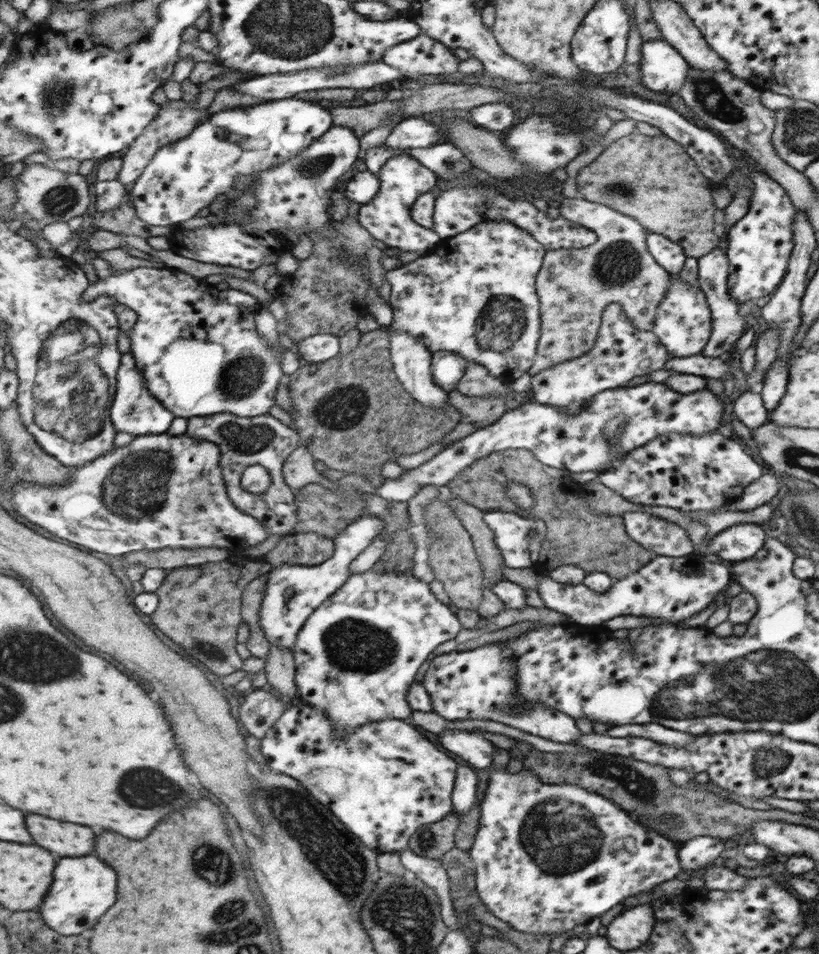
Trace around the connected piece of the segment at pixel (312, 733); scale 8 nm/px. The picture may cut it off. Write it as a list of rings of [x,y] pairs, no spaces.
[[[297,702],[262,740],[262,753],[267,759],[267,767],[300,780],[320,802],[338,814],[368,848],[378,853],[403,854],[409,848],[410,836],[420,826],[438,822],[452,812],[455,805],[450,798],[454,798],[454,778],[458,778],[456,762],[426,740],[420,730],[404,720],[362,724],[354,732],[348,732],[346,738],[344,735],[336,736],[334,730],[336,724],[327,712],[312,708],[306,702]]]

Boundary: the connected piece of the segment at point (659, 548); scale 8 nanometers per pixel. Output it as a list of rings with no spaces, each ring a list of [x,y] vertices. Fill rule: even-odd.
[[[642,511],[626,512],[622,518],[630,538],[656,556],[683,557],[692,553],[688,533],[678,524]]]

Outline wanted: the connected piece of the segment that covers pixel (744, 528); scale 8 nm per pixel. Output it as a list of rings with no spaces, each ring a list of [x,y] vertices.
[[[737,523],[718,532],[708,543],[708,552],[718,555],[727,564],[740,562],[766,546],[764,530],[758,523]]]

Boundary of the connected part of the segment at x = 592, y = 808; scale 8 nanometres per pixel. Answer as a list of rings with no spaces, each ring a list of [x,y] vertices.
[[[506,767],[498,770],[490,769],[486,795],[482,803],[479,804],[481,808],[479,829],[468,851],[471,854],[471,860],[476,871],[476,890],[482,902],[494,916],[507,922],[517,931],[532,935],[544,935],[548,931],[555,933],[560,930],[570,930],[574,926],[578,926],[578,924],[586,925],[602,912],[606,912],[610,908],[614,908],[616,904],[620,904],[622,900],[626,900],[628,896],[652,890],[656,885],[679,876],[682,869],[679,864],[679,846],[676,846],[670,838],[660,834],[653,828],[636,822],[636,818],[630,812],[625,811],[615,801],[608,799],[603,794],[590,792],[588,789],[575,784],[544,783],[544,781],[540,780],[540,777],[536,776],[536,773],[530,771],[522,770],[512,774]]]

